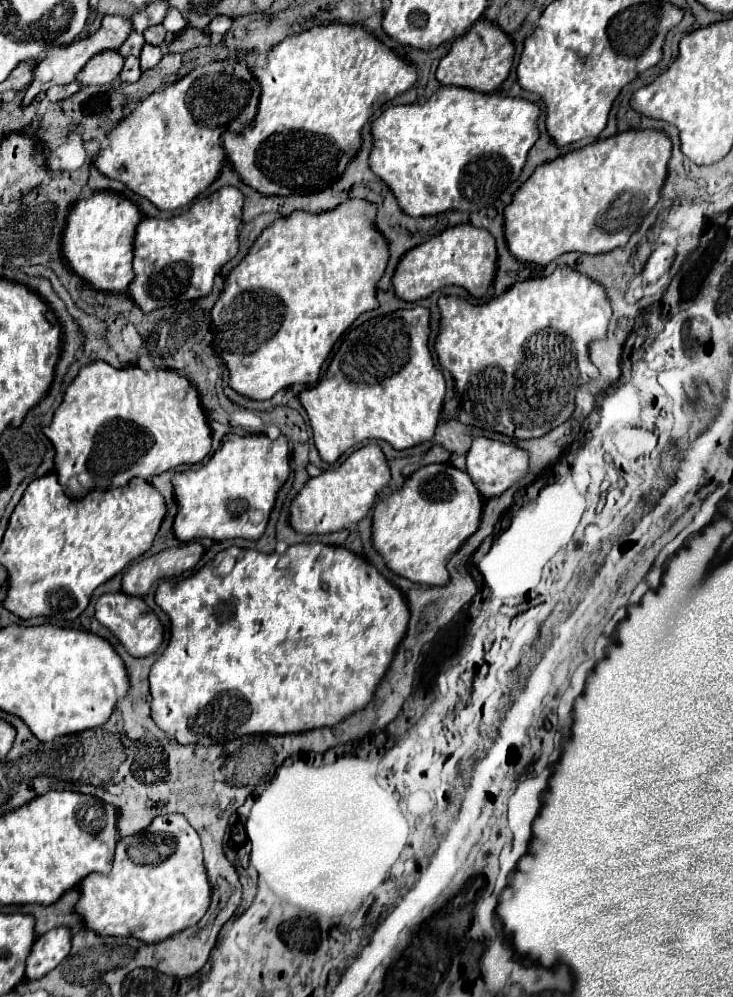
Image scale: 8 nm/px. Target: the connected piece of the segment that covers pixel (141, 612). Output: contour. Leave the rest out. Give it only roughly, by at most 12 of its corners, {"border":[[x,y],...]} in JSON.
{"border":[[106,593],[96,619],[132,657],[162,643],[162,623],[140,597]]}

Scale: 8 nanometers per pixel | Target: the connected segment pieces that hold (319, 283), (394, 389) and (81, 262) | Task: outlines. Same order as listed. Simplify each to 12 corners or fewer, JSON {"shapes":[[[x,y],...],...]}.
{"shapes":[[[344,201],[268,225],[212,307],[228,385],[314,385],[388,243]],[[428,309],[374,317],[298,395],[322,461],[434,437]],[[110,191],[76,201],[62,255],[94,289],[126,293],[142,213]]]}

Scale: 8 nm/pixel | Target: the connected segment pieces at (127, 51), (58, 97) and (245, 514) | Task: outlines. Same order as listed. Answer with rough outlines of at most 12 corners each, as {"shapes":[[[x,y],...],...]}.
{"shapes":[[[132,33],[120,47],[124,57],[140,55],[142,33]],[[78,81],[54,85],[46,91],[50,101],[74,95],[80,89]],[[226,435],[172,477],[178,541],[258,539],[288,439]]]}

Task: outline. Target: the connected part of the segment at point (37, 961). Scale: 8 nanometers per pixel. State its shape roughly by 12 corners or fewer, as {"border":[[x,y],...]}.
{"border":[[70,929],[38,937],[26,979],[40,979],[70,953]]}

